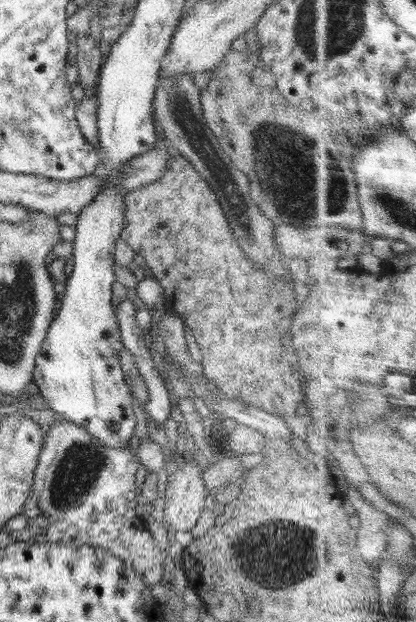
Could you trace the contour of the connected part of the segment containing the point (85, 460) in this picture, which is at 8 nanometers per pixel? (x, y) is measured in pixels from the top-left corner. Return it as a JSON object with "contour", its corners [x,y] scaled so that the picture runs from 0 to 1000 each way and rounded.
{"contour":[[[135,677],[130,682],[101,685],[101,690],[106,715],[91,735],[84,778],[75,793],[87,801],[87,812],[103,823],[101,828],[120,836],[120,844],[103,852],[91,867],[106,873],[161,875],[183,870],[185,875],[216,875],[291,897],[334,924],[346,941],[361,944],[382,939],[397,931],[392,892],[375,868],[361,863],[356,854],[341,850],[351,844],[351,833],[332,831],[322,822],[332,810],[327,788],[339,785],[339,765],[346,759],[325,709],[308,709],[284,720],[260,720],[216,699],[204,686],[159,677]]]}

